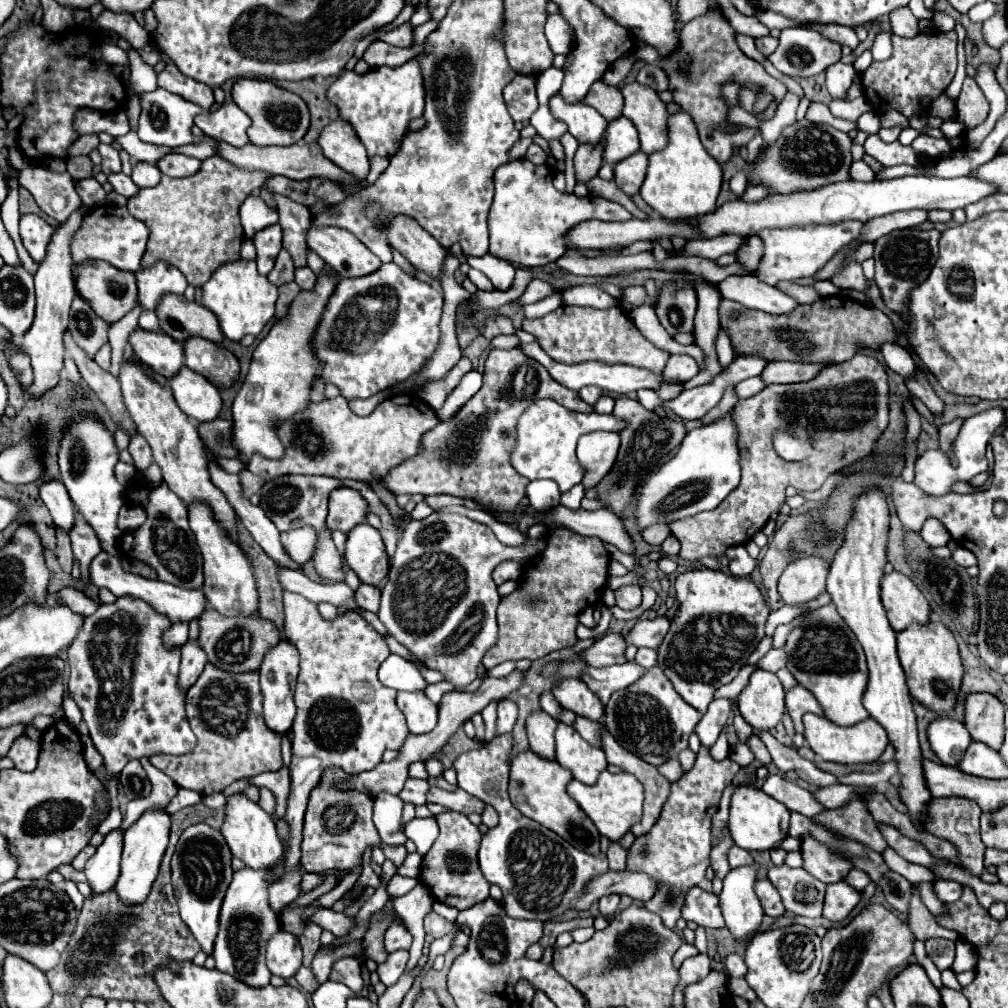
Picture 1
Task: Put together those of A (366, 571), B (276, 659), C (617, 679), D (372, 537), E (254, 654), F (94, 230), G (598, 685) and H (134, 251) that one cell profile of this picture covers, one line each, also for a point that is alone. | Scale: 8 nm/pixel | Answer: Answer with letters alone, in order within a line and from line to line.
A D
B
C G
E
F H

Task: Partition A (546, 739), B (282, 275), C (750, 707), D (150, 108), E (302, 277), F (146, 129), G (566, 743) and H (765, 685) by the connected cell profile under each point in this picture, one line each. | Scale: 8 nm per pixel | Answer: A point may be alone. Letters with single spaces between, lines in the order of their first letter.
A
B
C H
D F
E
G

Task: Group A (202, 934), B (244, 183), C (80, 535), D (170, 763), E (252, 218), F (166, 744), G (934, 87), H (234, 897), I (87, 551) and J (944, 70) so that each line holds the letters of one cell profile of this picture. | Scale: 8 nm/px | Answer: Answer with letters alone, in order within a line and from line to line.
A
B
C I
D
E
F
G J
H

